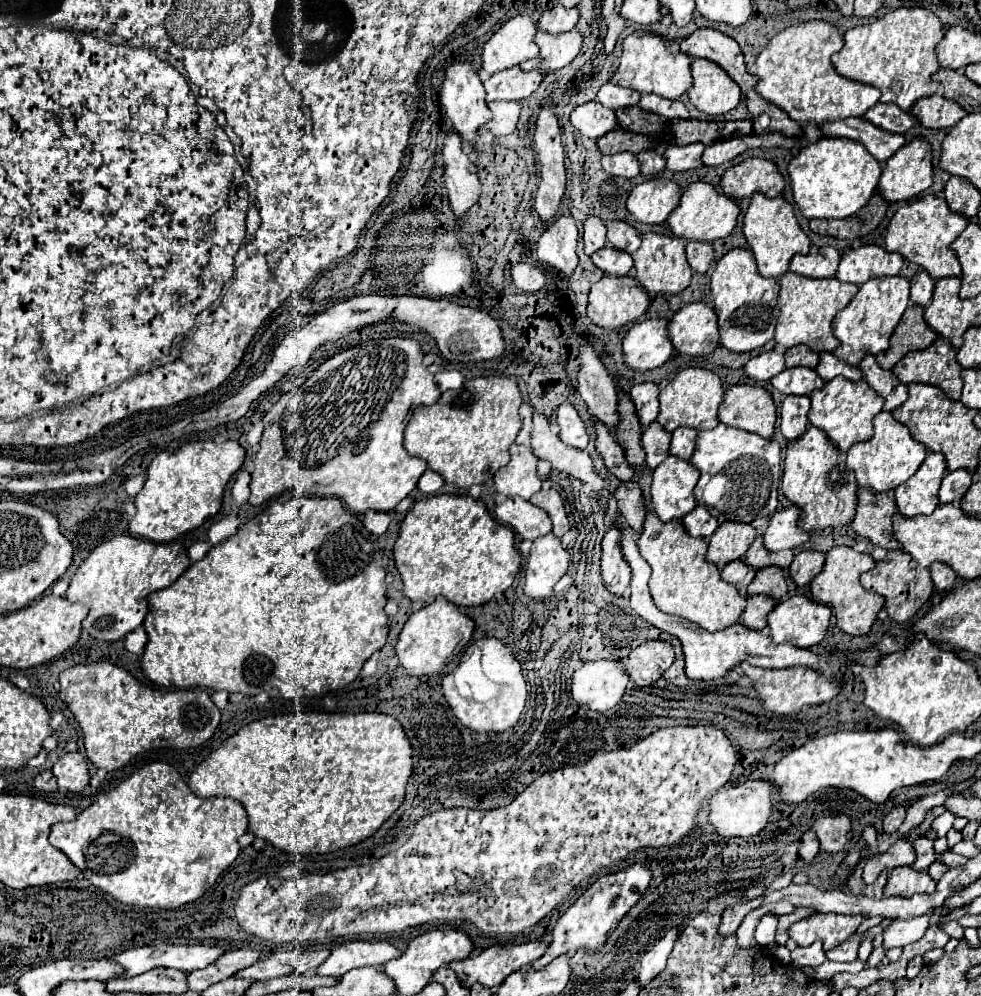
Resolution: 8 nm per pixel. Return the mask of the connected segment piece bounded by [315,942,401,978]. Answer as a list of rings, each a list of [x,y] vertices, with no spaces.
[[[347,942],[331,950],[329,958],[315,970],[319,976],[339,978],[341,974],[361,966],[383,966],[401,952],[389,942]]]

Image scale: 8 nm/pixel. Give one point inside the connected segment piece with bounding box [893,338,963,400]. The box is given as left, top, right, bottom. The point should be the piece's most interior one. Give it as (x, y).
(937, 365)

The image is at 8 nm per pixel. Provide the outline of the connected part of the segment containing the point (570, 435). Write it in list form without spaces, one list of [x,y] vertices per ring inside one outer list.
[[[563,402],[557,410],[557,422],[561,426],[561,432],[559,432],[559,438],[573,446],[573,448],[581,448],[585,450],[587,448],[587,442],[589,442],[589,436],[585,432],[585,424],[583,420],[579,418],[577,410],[569,404],[569,402]]]

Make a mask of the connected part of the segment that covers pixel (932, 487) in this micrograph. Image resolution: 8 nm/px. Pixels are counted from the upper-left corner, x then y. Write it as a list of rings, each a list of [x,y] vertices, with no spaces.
[[[927,452],[919,470],[895,490],[895,502],[903,516],[931,514],[939,506],[939,486],[947,474],[943,454]]]

